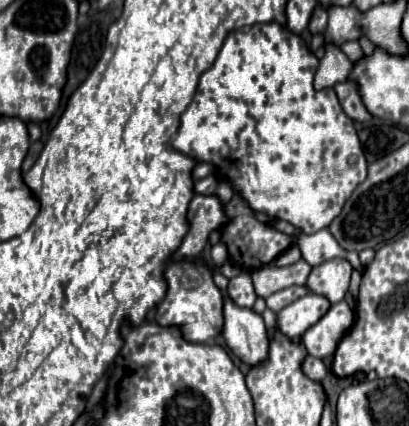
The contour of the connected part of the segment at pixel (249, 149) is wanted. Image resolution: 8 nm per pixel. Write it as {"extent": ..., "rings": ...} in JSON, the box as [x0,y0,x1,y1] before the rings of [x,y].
{"extent":[172,23,366,235],"rings":[[[278,23],[252,25],[248,31],[230,31],[214,65],[200,75],[196,95],[180,117],[172,147],[196,163],[212,163],[224,171],[250,209],[282,219],[312,235],[326,229],[342,211],[346,199],[366,177],[366,157],[354,123],[340,109],[332,89],[314,89],[318,59],[306,41]]]}

